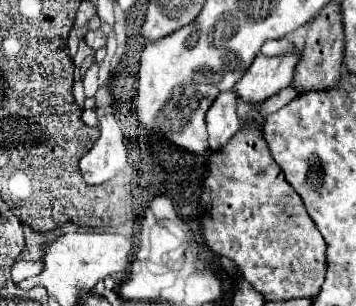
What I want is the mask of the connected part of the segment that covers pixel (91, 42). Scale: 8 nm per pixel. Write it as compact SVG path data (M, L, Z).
M99 29L85 33L85 43L87 43L91 49L101 49L101 47L105 47L105 41L107 41L107 35L105 35L103 31L99 31Z

